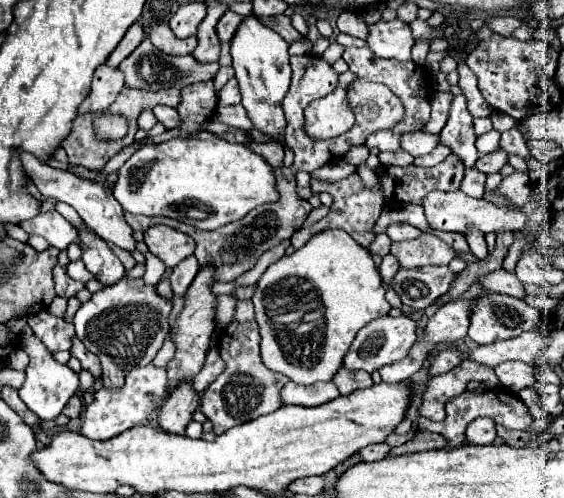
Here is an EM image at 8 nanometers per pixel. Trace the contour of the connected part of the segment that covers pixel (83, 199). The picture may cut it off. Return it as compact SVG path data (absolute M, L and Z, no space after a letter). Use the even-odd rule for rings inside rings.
M25 153L21 157L21 161L23 161L23 167L25 167L27 175L31 177L31 181L35 183L35 187L39 189L39 193L43 197L57 199L57 201L63 201L63 203L71 205L79 213L79 217L85 221L85 225L89 229L93 229L107 243L115 243L117 247L121 247L125 251L135 249L135 239L131 237L131 227L127 225L127 221L123 217L123 209L121 209L119 201L115 201L113 195L107 191L107 185L116 182L118 171L111 173L105 183L93 183L93 181L87 181L87 179L79 179L77 175L73 175L69 171L61 171L61 169L53 169L49 165L43 165L29 153Z

